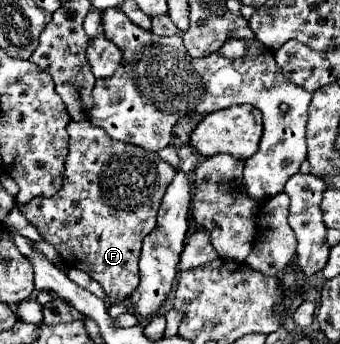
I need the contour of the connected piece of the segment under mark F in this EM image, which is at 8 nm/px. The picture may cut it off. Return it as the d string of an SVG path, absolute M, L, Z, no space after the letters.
M71 121L67 125L69 133L69 155L65 161L63 175L63 191L49 199L33 199L25 207L19 207L21 213L37 227L37 231L49 241L61 255L69 267L85 271L93 281L101 285L101 289L113 299L123 301L131 295L139 285L139 253L143 237L155 229L157 209L161 199L175 177L175 169L165 163L157 153L143 151L143 147L135 147L131 143L119 143L109 139L109 135L95 127L89 121Z

